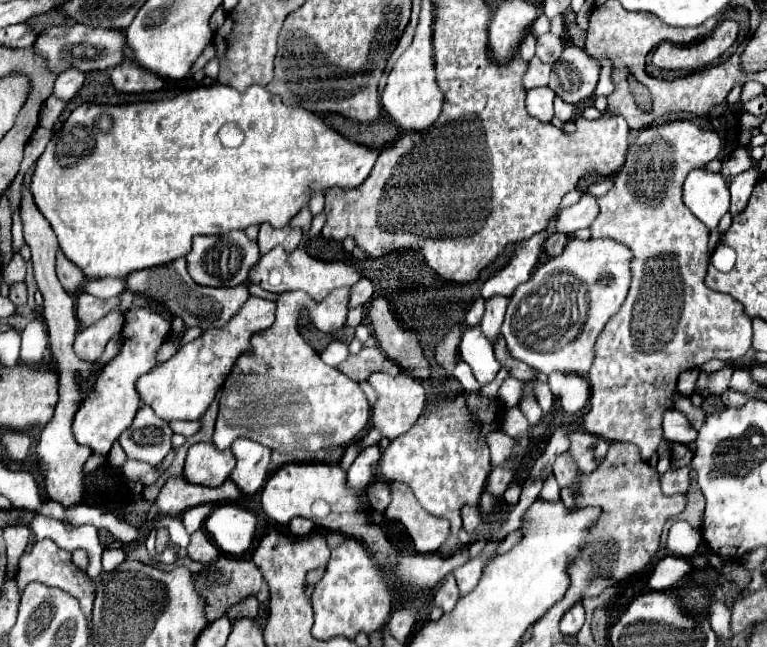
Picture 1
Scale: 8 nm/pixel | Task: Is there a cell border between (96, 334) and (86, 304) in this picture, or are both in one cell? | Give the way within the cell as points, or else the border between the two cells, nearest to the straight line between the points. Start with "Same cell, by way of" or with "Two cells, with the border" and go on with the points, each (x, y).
Two cells, with the border (81, 329), (90, 327), (92, 324), (98, 323), (101, 319), (104, 319), (109, 313), (117, 312), (120, 314), (125, 314)

